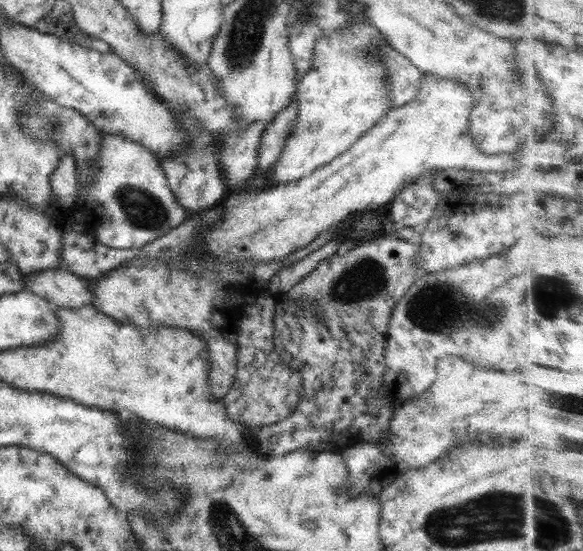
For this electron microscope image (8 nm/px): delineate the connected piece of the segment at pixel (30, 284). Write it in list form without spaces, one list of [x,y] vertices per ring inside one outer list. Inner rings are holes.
[[[65,268],[34,272],[23,280],[25,291],[42,297],[54,308],[92,306],[89,280],[77,277]]]

